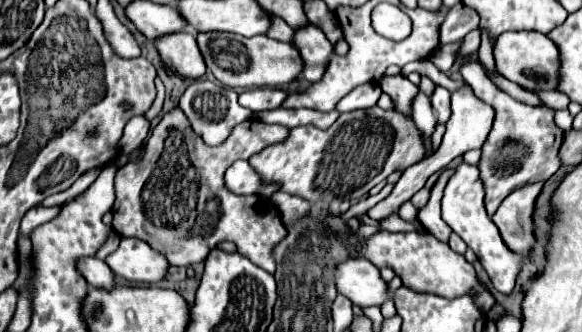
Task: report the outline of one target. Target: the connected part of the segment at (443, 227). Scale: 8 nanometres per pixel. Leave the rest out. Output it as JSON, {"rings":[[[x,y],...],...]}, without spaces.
{"rings":[[[449,165],[449,167],[451,167],[449,171],[443,169],[443,173],[439,175],[437,183],[435,183],[433,189],[431,189],[431,199],[429,199],[429,203],[427,203],[423,209],[419,209],[419,215],[417,215],[417,219],[421,221],[421,225],[423,225],[429,233],[433,233],[437,239],[443,239],[443,241],[447,241],[449,235],[453,233],[453,231],[447,227],[447,223],[443,223],[443,219],[441,219],[441,197],[443,197],[443,189],[445,189],[445,183],[447,183],[447,179],[451,177],[455,165]]]}

